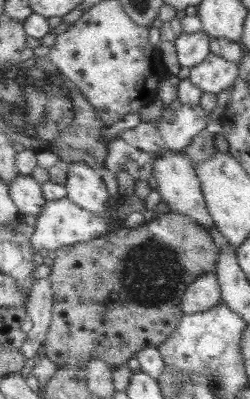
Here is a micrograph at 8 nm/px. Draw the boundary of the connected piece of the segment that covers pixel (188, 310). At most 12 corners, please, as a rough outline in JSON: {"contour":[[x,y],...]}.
{"contour":[[216,273],[201,275],[187,289],[185,314],[223,303]]}

